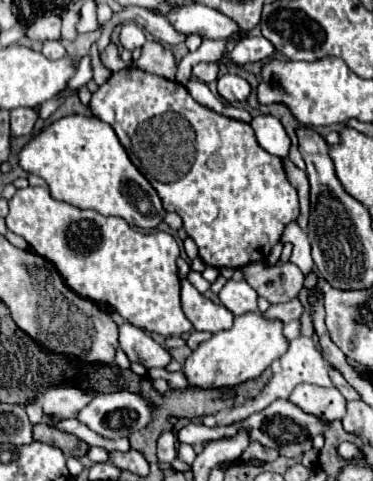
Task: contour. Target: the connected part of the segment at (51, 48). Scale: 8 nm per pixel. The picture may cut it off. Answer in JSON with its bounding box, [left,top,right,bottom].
[43,41,65,59]

